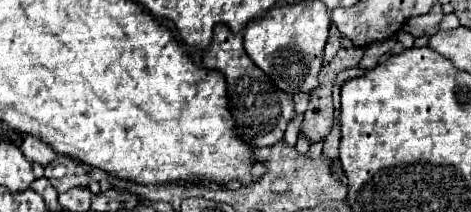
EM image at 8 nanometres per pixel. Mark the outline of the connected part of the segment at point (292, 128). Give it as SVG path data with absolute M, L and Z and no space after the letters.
M296 116L296 118L288 124L288 128L286 128L284 142L288 142L290 146L294 146L294 144L296 144L296 140L298 140L298 126L300 126L300 120L302 120L302 116Z

